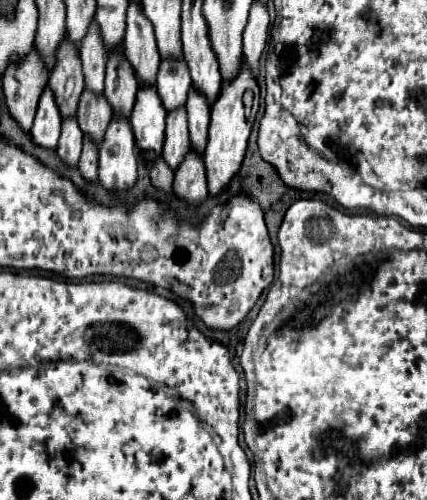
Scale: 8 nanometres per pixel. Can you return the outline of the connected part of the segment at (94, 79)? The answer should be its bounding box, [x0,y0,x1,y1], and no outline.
[81,21,107,95]

